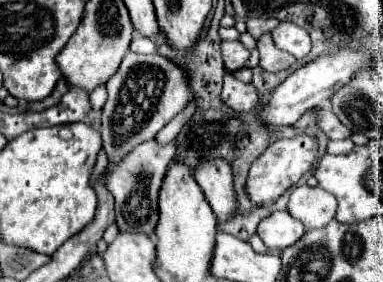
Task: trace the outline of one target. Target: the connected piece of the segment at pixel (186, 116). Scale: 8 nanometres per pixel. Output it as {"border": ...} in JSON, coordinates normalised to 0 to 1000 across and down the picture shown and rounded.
{"border":[[[496,365],[496,372],[486,372],[486,387],[480,394],[470,394],[413,479],[407,479],[407,493],[418,500],[418,507],[439,507],[439,500],[449,500],[454,486],[460,486],[460,472],[470,472],[470,457],[496,429],[496,415],[507,415],[507,401],[512,401],[512,372],[507,365]]]}

